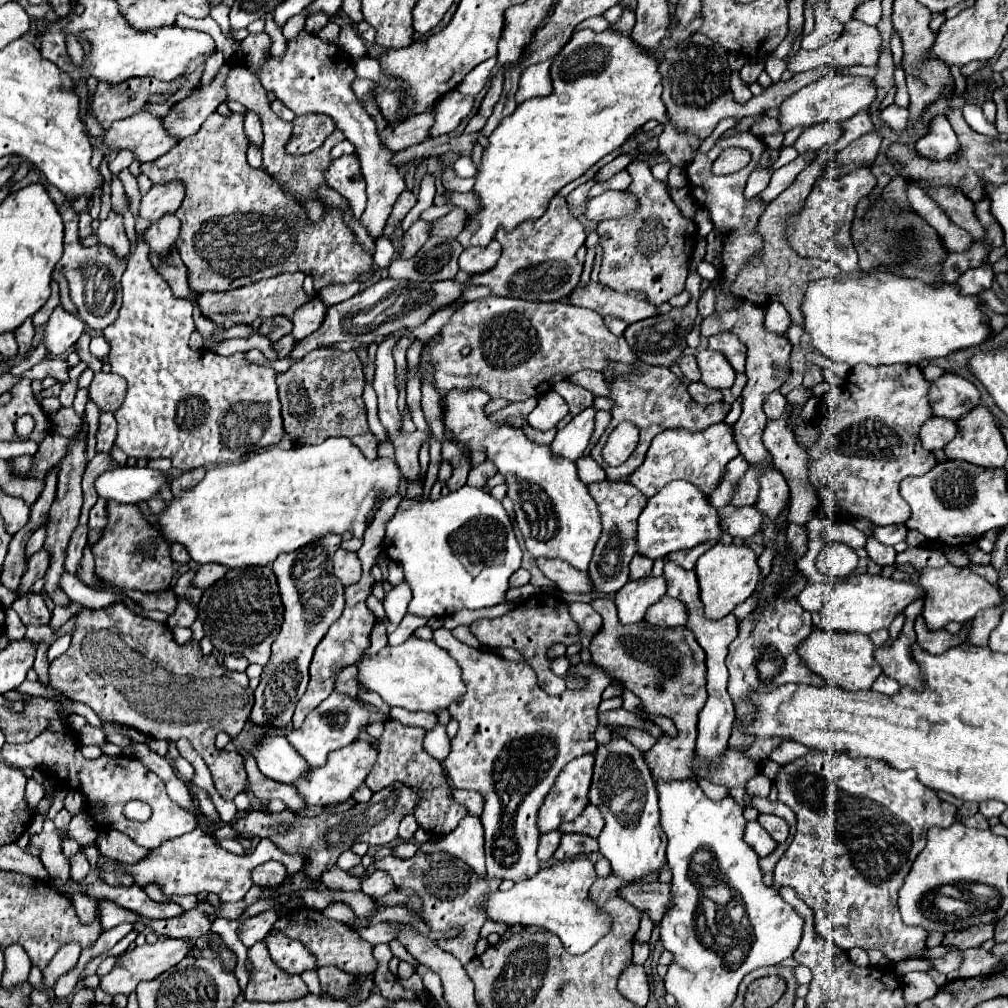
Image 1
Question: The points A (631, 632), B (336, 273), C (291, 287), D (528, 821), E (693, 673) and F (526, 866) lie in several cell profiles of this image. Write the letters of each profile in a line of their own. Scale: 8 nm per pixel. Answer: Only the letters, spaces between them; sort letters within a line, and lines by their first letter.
A E
B
C
D F

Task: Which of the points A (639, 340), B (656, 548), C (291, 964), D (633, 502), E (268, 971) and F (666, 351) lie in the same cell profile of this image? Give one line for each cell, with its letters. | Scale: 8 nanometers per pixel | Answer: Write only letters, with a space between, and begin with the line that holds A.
A F
B
C
D
E

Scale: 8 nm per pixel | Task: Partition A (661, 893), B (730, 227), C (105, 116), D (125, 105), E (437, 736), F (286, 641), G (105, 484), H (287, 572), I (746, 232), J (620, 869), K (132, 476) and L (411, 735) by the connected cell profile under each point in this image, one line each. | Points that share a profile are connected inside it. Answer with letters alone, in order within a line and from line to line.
A
B I
C D
E
F H
G K
J
L

